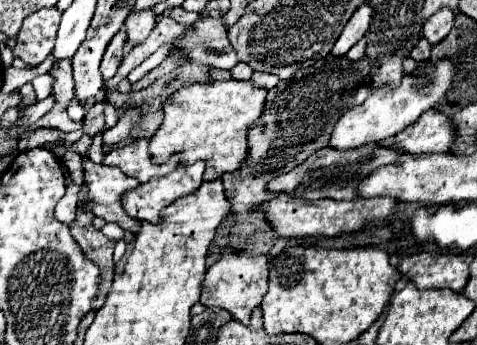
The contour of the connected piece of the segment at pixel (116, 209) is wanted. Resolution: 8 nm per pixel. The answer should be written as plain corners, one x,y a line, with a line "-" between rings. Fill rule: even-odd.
84,160
84,182
90,190
86,208
96,216
102,216
106,222
116,222
128,232
136,232
142,220
124,214
122,198
124,192
130,192
140,182
124,176
120,168
110,168
104,164
92,164
92,160

